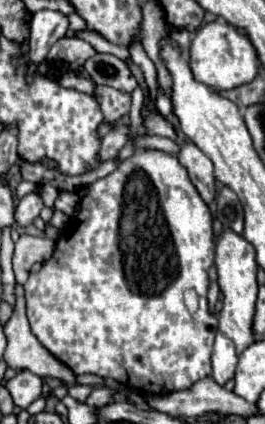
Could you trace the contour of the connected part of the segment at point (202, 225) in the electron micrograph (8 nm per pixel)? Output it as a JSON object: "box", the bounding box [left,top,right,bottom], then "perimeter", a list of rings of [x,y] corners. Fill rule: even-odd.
{"box":[25,150,217,396],"perimeter":[[[143,150],[135,152],[129,160],[123,160],[121,166],[89,186],[85,198],[81,198],[81,210],[77,216],[69,220],[69,226],[61,232],[57,240],[57,248],[49,262],[43,262],[43,268],[37,274],[31,274],[25,282],[25,298],[27,298],[27,318],[31,324],[31,332],[39,338],[39,342],[65,366],[69,366],[75,374],[97,374],[101,378],[113,378],[131,390],[137,390],[145,396],[165,394],[167,390],[187,390],[197,380],[207,378],[211,374],[211,352],[213,340],[217,332],[217,318],[209,312],[207,306],[207,290],[209,290],[209,268],[213,266],[213,222],[211,212],[203,198],[197,194],[197,188],[191,184],[187,170],[179,164],[177,158],[159,152],[159,150]],[[185,290],[195,290],[199,294],[199,310],[191,314],[185,306]]]}

